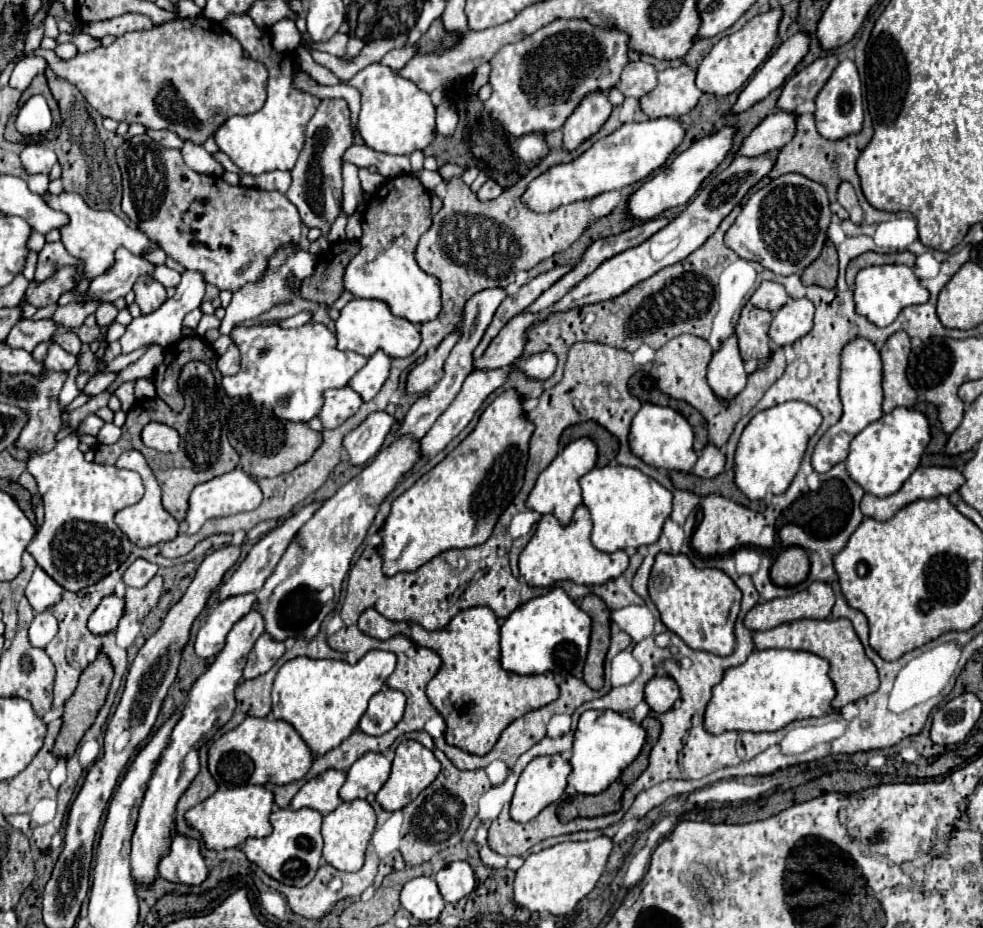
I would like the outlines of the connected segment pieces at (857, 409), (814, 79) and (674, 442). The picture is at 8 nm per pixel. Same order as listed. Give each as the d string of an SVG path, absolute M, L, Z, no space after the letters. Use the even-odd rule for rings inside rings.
M854 339L842 351L842 375L840 375L840 399L844 405L842 419L830 427L818 441L812 453L812 467L816 473L826 473L836 463L846 461L850 441L870 423L878 421L882 413L882 361L880 353L868 339Z
M826 55L816 59L800 73L796 73L792 79L788 79L784 85L782 97L778 99L778 109L794 111L800 103L808 99L816 99L816 93L820 93L820 89L824 87L824 81L828 81L836 65L838 65L838 57Z
M644 403L642 409L638 411L638 415L632 421L628 441L630 441L632 453L636 457L640 457L646 465L652 465L656 469L690 473L692 465L696 463L696 453L692 449L692 441L694 441L692 427L678 411L674 411L670 407Z

